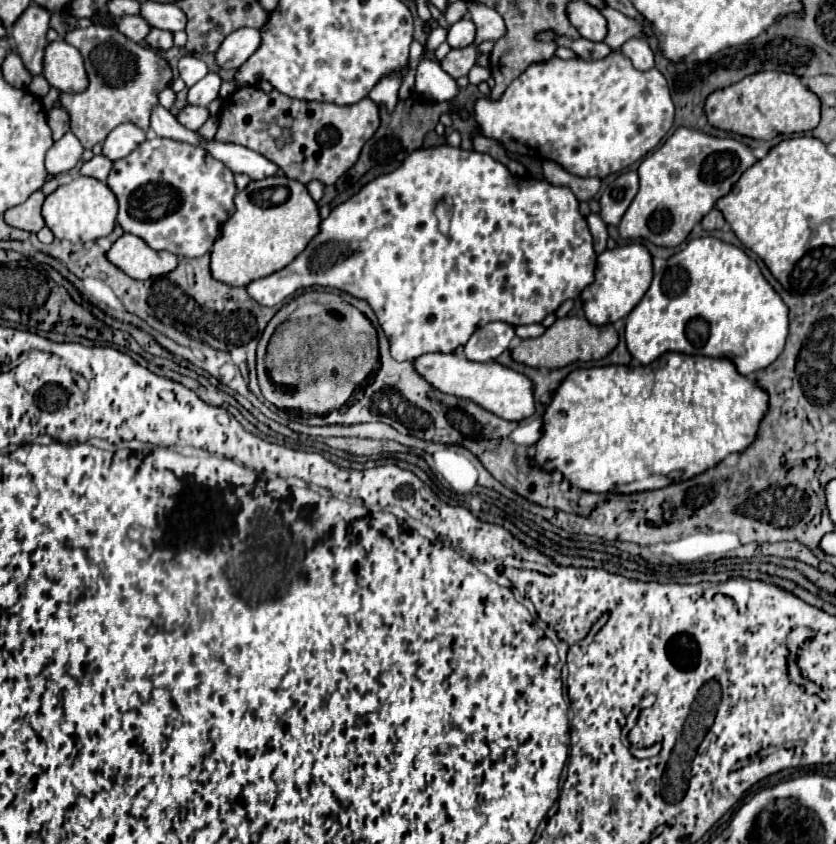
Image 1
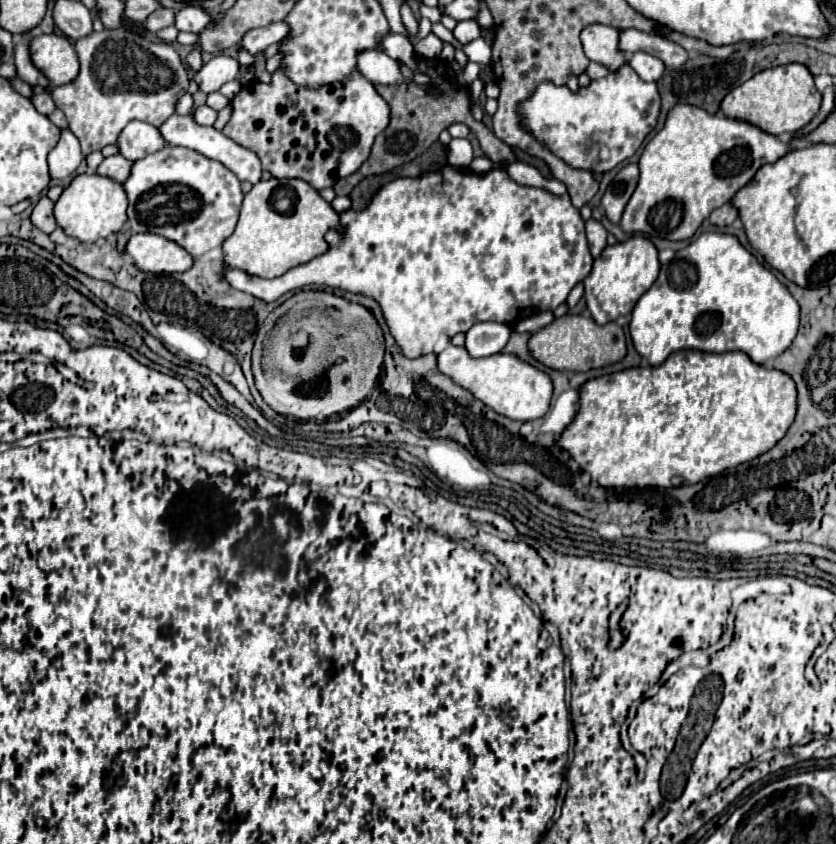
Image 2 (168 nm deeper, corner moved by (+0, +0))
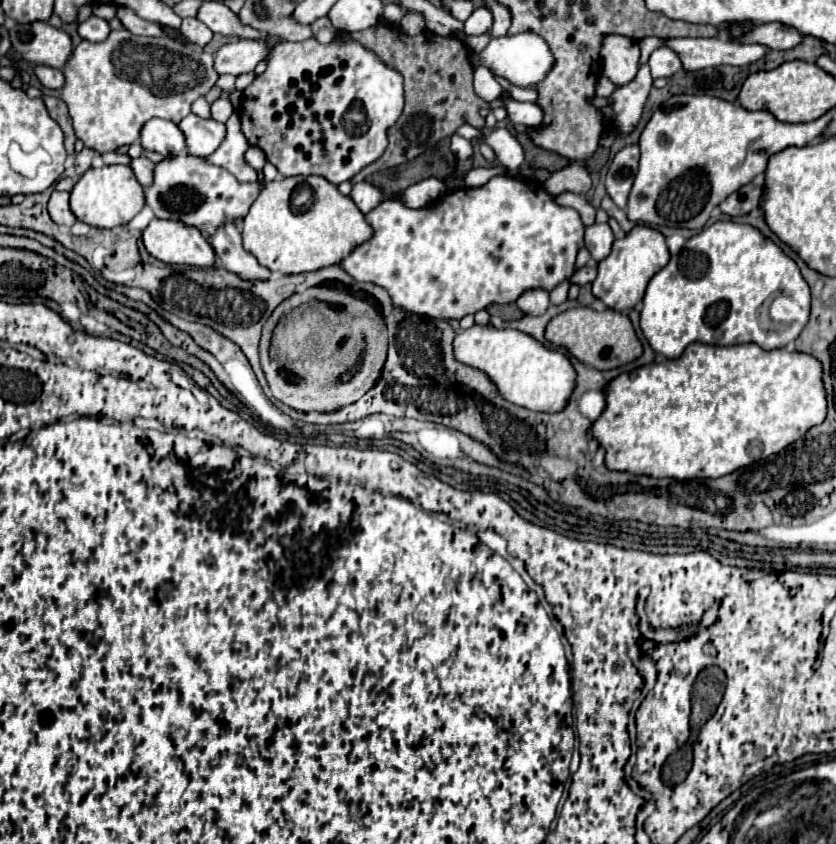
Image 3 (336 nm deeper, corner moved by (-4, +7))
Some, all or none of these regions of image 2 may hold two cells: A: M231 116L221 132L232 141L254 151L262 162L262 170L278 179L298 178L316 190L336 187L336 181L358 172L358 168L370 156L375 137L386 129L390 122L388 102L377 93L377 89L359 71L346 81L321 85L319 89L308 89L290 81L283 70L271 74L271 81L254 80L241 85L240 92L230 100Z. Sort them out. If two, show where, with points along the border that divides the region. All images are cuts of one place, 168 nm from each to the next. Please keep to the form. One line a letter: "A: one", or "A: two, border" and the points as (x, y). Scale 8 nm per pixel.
A: one

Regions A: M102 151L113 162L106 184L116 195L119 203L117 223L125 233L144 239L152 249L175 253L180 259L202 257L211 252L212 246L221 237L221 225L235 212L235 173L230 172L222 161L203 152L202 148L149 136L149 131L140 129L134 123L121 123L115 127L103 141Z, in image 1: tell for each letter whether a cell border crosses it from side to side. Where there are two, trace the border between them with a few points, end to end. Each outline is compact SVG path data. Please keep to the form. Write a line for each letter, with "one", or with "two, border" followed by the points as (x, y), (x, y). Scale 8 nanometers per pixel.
A: two, border (148, 135), (132, 152), (113, 162)

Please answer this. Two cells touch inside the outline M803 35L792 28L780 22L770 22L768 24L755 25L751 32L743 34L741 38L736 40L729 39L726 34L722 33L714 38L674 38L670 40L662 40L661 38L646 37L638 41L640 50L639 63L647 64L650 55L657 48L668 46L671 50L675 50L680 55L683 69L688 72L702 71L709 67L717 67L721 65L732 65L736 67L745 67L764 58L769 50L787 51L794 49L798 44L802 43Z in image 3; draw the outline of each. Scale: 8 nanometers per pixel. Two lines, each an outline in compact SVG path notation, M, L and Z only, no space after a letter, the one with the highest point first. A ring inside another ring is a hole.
M770 22L768 24L755 25L751 32L743 34L738 38L743 43L758 43L768 46L770 50L787 51L794 49L802 43L803 35L792 28L780 22Z
M722 33L714 38L674 38L670 40L662 40L661 38L646 37L643 40L638 41L640 50L639 63L647 64L650 55L657 48L662 46L668 46L671 50L675 50L680 55L682 60L683 69L688 72L702 71L703 69L709 69L709 67L717 67L721 65L732 65L736 67L745 67L757 62L761 58L764 58L769 52L768 46L758 43L743 43L739 40L731 40L726 34Z

